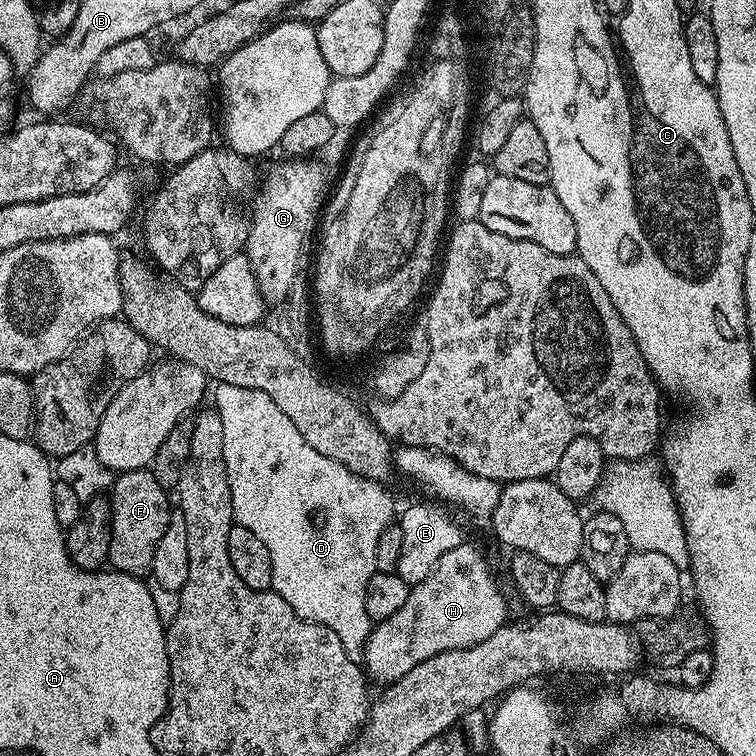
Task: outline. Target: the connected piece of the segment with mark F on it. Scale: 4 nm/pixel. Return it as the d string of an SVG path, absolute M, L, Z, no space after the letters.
M147 467L120 472L113 479L110 487L112 532L108 564L115 571L141 578L147 577L151 573L154 546L158 546L158 538L162 538L162 534L166 534L166 526L174 511L173 501L171 504L168 496L170 496L169 489L162 487L158 478L154 478L154 474Z

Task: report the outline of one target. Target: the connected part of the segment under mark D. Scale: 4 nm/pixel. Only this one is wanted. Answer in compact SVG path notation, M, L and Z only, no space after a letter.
M216 384L214 390L216 390L214 407L222 418L222 454L226 458L226 474L230 482L232 518L235 523L246 526L246 530L254 530L254 534L258 534L258 538L266 542L266 550L270 550L270 566L272 567L271 591L286 598L294 614L298 614L304 620L313 620L316 624L334 630L334 634L342 638L342 646L346 646L348 653L354 658L359 657L374 627L374 621L366 614L366 586L372 575L377 572L376 551L382 530L386 530L394 520L391 494L384 489L385 485L381 481L368 480L365 476L359 476L346 466L342 466L342 462L334 462L334 458L326 458L326 454L318 454L318 450L314 450L314 446L310 446L306 438L302 438L298 426L294 426L294 422L290 422L290 418L286 418L286 414L278 410L270 394L262 394L262 390L246 390L242 386L230 386L229 384Z

